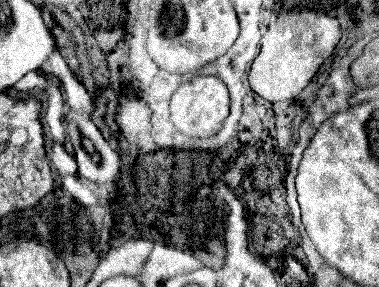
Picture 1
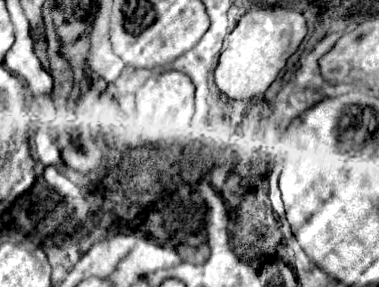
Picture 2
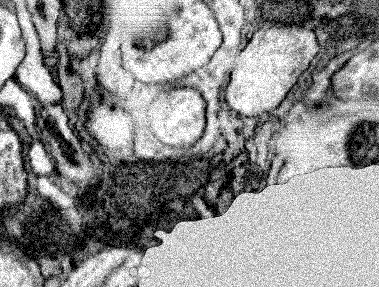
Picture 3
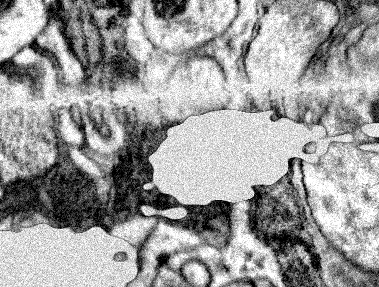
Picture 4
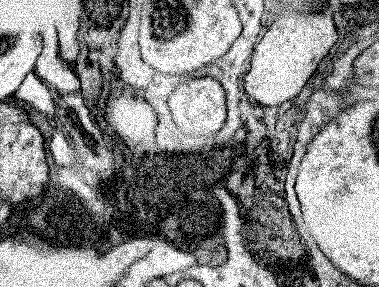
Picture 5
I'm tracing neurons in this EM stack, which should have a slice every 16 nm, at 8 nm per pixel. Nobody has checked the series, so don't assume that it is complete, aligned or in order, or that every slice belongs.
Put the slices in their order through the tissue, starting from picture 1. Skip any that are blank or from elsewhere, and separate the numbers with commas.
1, 4, 2, 3, 5

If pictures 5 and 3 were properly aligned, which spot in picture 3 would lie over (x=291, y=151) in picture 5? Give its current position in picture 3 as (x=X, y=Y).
(x=269, y=163)

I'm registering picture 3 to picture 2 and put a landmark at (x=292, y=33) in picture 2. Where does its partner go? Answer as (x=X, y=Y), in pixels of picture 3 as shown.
(x=304, y=50)

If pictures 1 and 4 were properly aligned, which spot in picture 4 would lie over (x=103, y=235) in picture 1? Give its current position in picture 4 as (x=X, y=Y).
(x=108, y=209)

